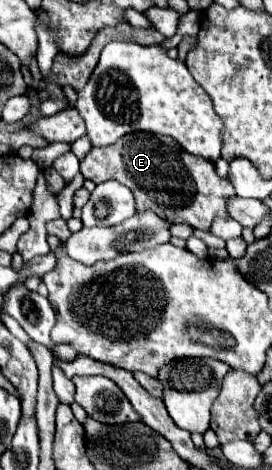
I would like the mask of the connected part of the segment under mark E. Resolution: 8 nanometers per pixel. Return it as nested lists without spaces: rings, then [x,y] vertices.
[[[128,133],[114,145],[92,149],[82,161],[84,179],[104,183],[116,179],[126,185],[136,199],[136,213],[154,211],[170,223],[188,223],[194,229],[208,231],[216,217],[228,217],[228,199],[236,195],[232,183],[216,175],[214,163],[182,151],[172,137],[150,133]]]

